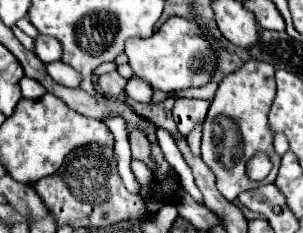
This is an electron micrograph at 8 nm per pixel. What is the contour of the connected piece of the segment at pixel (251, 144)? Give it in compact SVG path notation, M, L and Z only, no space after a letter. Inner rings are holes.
M258 60L246 62L240 70L224 76L210 110L204 120L202 130L202 160L216 176L216 188L226 200L236 200L244 190L252 190L274 182L280 166L280 156L272 146L272 128L268 128L268 112L276 94L274 68ZM266 152L272 158L272 172L262 182L252 182L246 176L246 162L256 154Z

